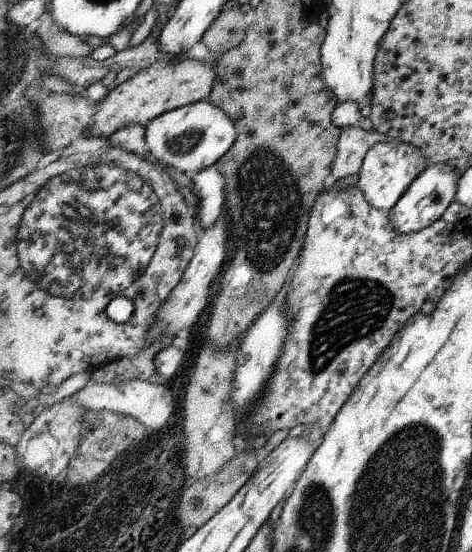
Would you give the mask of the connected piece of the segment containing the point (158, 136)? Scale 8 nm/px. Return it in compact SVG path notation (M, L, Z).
M210 100L209 103L199 101L189 106L181 107L168 112L151 122L146 129L146 141L150 151L163 163L176 168L181 172L199 171L200 173L215 166L238 143L238 125L233 118L221 107Z

